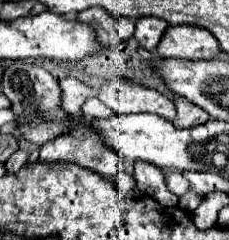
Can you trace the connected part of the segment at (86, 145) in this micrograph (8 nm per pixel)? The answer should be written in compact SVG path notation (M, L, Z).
M82 116L78 117L78 127L40 149L40 159L44 163L72 161L108 179L114 179L120 171L120 155L114 155L114 151L106 147L100 137L84 125Z

